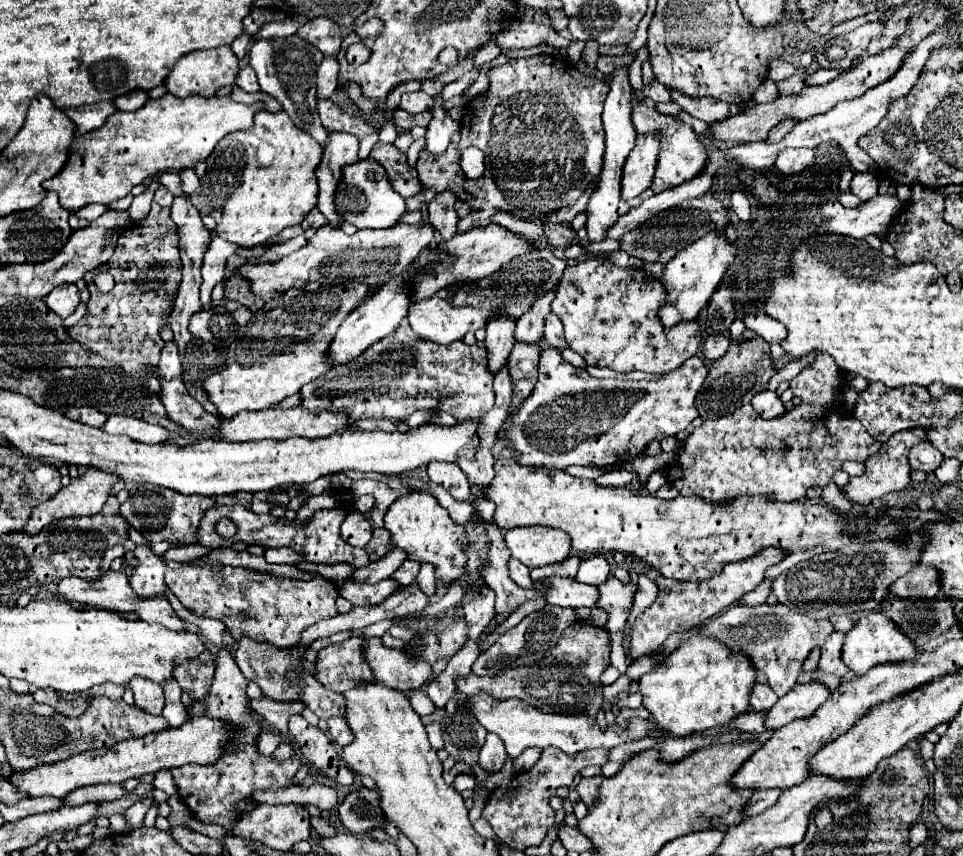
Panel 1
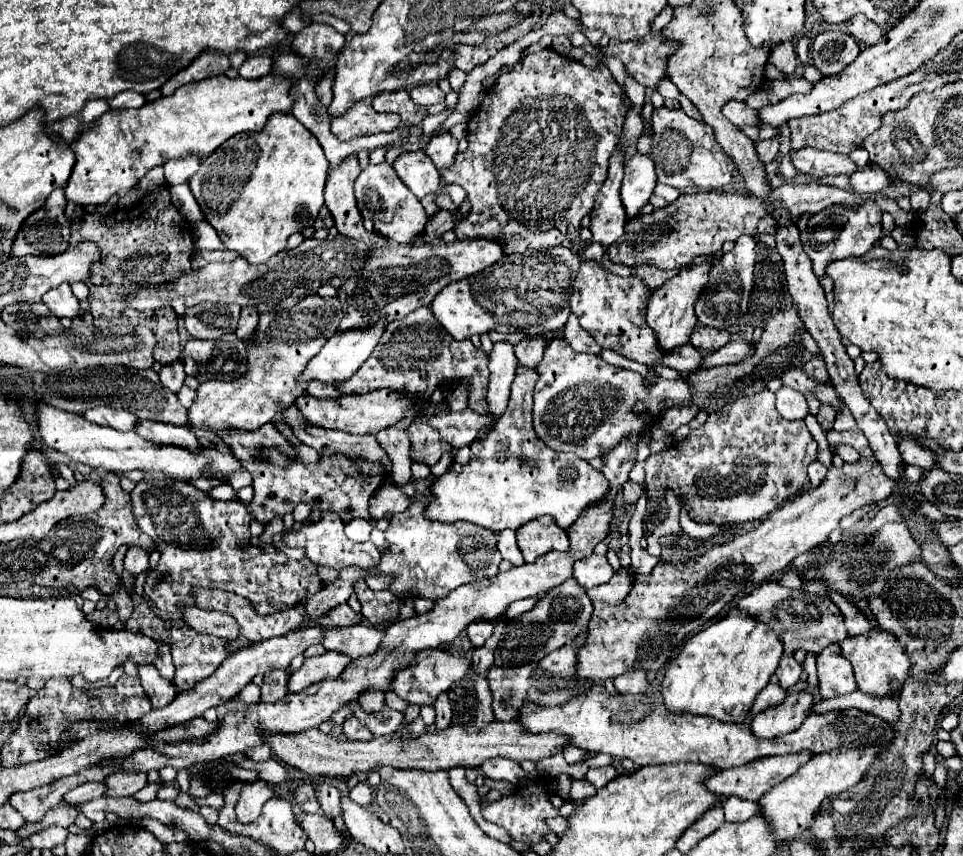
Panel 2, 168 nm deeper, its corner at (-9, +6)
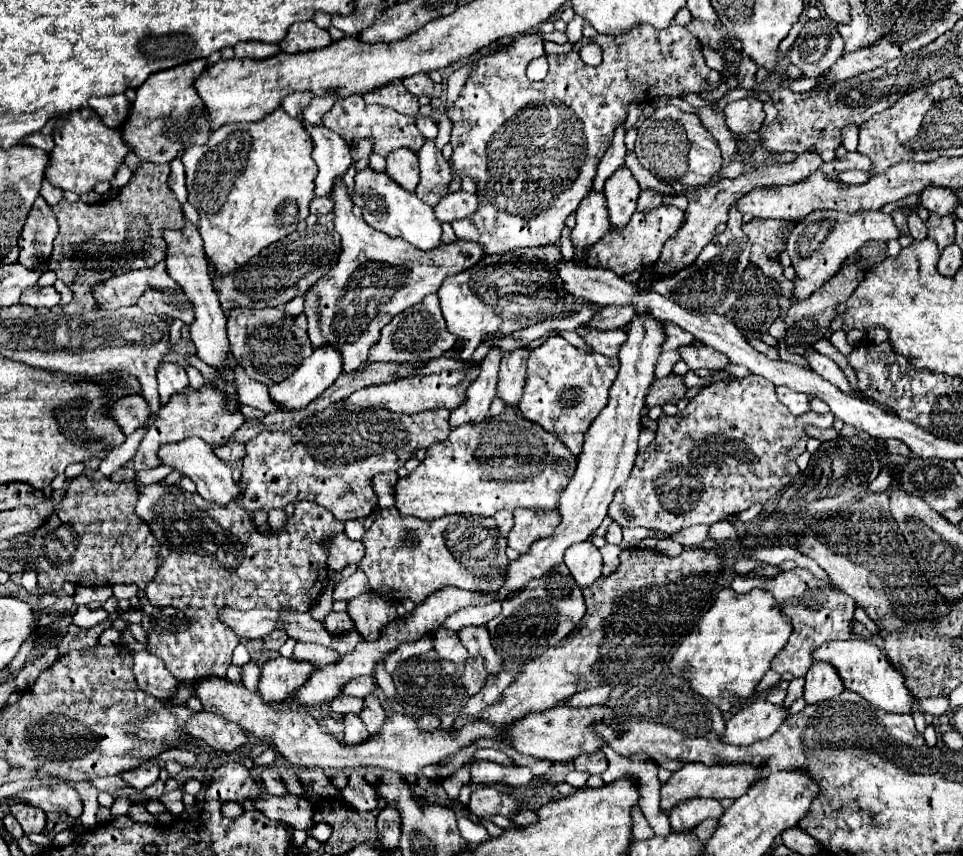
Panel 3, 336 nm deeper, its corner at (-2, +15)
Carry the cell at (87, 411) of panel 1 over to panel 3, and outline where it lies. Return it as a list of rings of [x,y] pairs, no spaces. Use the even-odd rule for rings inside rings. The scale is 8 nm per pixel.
[[[142,396],[118,398],[108,408],[108,418],[112,418],[126,436],[132,434],[136,428],[144,426],[148,416],[150,416],[150,410]]]

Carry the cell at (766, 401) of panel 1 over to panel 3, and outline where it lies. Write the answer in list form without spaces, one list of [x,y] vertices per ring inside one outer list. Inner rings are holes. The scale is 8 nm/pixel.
[[[778,386],[776,388],[776,396],[780,400],[780,404],[784,404],[792,414],[806,414],[810,410],[808,406],[808,396],[806,394],[800,394],[800,392],[794,392],[790,388],[784,388],[784,386]]]

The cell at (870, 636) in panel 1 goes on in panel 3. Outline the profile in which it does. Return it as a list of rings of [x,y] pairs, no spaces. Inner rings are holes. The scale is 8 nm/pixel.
[[[850,638],[850,640],[832,640],[824,642],[818,650],[814,650],[814,660],[826,660],[836,666],[844,686],[856,694],[860,694],[864,700],[868,700],[872,706],[882,708],[886,712],[906,714],[912,712],[912,698],[910,692],[904,686],[902,674],[894,670],[894,666],[888,662],[884,652],[866,638]]]

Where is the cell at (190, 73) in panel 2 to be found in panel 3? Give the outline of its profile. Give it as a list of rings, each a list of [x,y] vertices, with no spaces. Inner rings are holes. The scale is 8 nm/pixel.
[[[198,58],[176,68],[156,72],[138,88],[138,96],[132,102],[130,116],[124,124],[124,140],[132,144],[132,150],[146,162],[166,164],[172,162],[178,150],[192,144],[204,144],[210,134],[208,122],[202,118],[204,106],[194,92],[194,80],[206,68],[206,60]]]

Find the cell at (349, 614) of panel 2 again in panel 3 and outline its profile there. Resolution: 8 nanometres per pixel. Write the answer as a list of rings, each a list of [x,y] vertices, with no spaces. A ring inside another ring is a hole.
[[[328,612],[328,616],[324,618],[324,626],[328,628],[328,632],[332,634],[340,634],[340,632],[348,632],[354,628],[352,618],[346,612]]]

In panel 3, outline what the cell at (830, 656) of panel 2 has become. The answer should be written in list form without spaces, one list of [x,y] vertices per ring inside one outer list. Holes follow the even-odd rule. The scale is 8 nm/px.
[[[816,660],[806,672],[804,700],[808,704],[818,704],[818,702],[838,696],[840,692],[844,692],[844,684],[836,668],[832,668],[832,664],[824,664]]]

